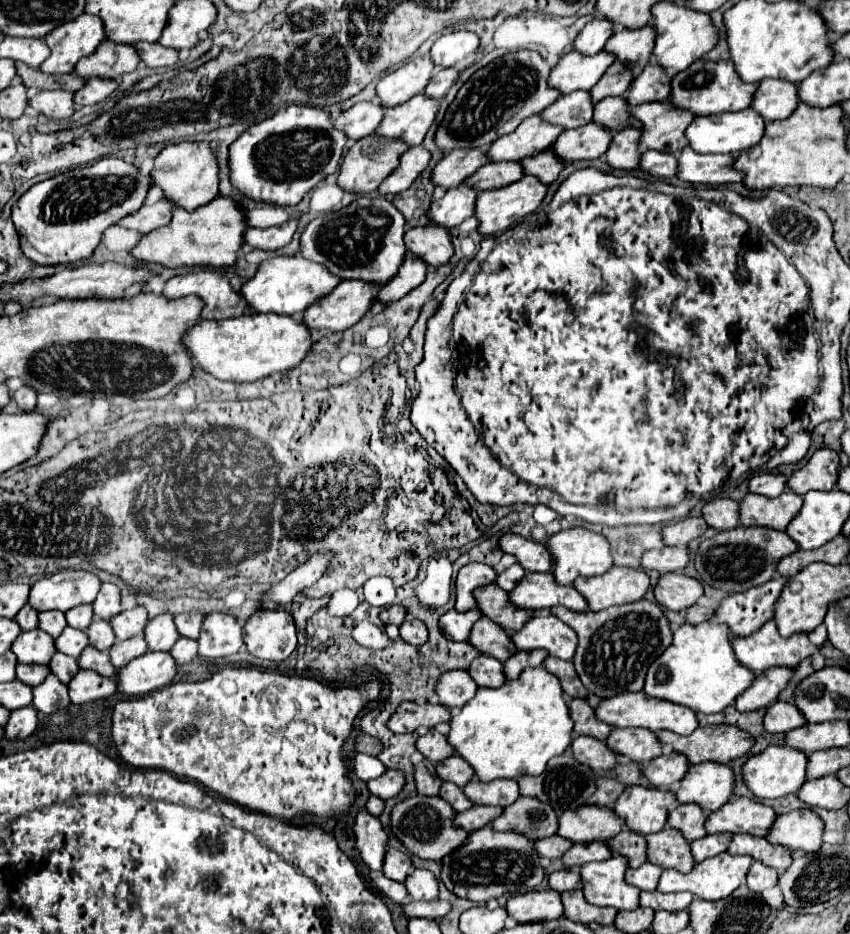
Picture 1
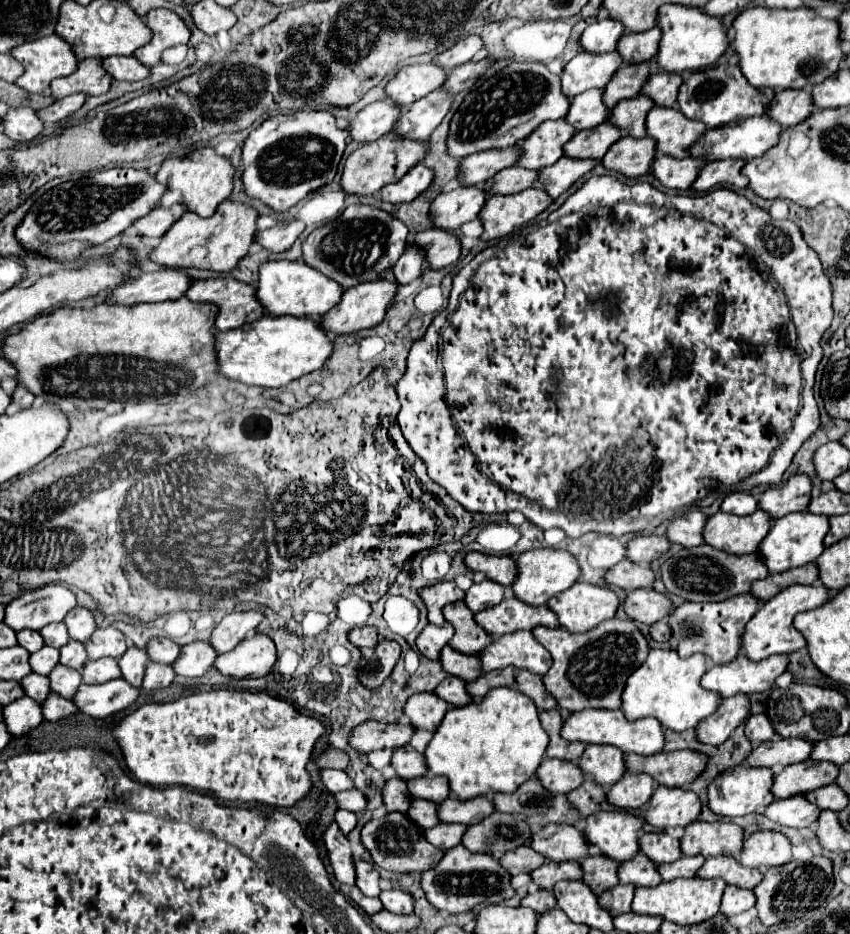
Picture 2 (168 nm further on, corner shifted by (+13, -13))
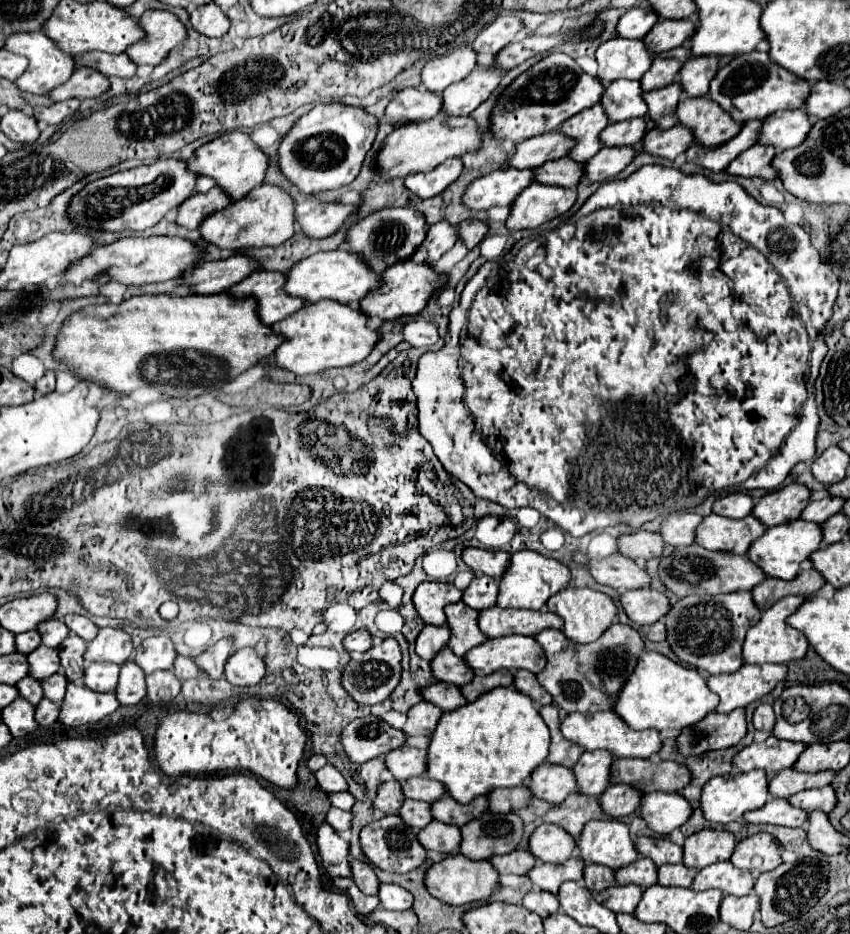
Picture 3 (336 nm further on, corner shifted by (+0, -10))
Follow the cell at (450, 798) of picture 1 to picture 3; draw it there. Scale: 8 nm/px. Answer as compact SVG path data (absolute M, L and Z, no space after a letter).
M407 801L401 805L401 809L397 811L397 815L401 817L401 821L419 831L423 825L431 823L431 805L429 803L423 803L423 801Z

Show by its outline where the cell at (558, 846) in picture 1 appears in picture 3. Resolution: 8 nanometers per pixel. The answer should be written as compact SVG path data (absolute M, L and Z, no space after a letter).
M515 849L507 855L495 855L489 861L499 871L499 875L505 875L505 873L527 875L527 871L535 865L535 857L527 851L521 851L521 849Z

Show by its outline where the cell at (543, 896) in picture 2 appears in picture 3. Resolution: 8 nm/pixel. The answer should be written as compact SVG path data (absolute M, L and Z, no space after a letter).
M533 889L523 897L523 907L537 913L539 917L547 917L547 915L553 915L555 911L559 911L559 901L555 899L553 893Z

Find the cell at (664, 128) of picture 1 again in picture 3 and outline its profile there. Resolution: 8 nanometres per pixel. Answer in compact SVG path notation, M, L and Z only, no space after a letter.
M683 97L677 107L681 125L693 129L695 141L703 147L715 147L733 139L743 125L719 107L719 103L705 97Z

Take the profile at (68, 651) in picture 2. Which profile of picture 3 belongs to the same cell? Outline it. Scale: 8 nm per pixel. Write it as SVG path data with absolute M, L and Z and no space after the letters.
M73 633L59 645L61 667L63 667L63 673L67 675L67 681L71 681L71 683L83 679L83 671L85 671L83 651L85 651L85 647L87 647L87 643Z

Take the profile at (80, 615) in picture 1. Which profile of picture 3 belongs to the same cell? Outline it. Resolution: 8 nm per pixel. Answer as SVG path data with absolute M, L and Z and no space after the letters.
M45 619L43 623L37 625L37 633L41 635L41 643L45 647L53 647L53 649L57 649L59 643L69 635L67 625L59 619Z

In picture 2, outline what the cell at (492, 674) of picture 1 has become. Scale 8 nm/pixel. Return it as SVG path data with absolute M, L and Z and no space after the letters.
M448 676L434 692L436 692L440 698L444 698L446 702L450 702L452 706L466 706L468 702L474 700L474 698L468 694L468 690L466 690L466 680L458 678L458 676Z

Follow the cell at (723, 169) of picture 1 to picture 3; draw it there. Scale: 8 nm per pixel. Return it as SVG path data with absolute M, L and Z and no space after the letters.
M753 145L727 167L727 173L741 177L763 177L765 181L773 181L777 177L777 169L771 165L775 153L777 149L771 145Z

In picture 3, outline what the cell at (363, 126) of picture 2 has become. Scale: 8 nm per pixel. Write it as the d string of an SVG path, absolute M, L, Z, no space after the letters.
M405 87L387 105L387 117L397 119L401 125L435 117L443 109L443 97L425 87Z

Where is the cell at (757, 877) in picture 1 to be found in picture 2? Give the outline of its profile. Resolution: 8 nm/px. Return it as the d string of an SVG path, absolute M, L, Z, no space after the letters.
M726 886L724 896L722 896L722 906L720 912L726 914L728 918L752 908L756 904L754 892L746 890L746 888L738 888L738 886Z

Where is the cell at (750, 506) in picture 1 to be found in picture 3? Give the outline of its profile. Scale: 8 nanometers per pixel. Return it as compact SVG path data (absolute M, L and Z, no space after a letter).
M707 515L695 529L695 543L709 551L727 551L745 555L747 547L763 535L765 527L753 515L745 519L723 519L721 515Z

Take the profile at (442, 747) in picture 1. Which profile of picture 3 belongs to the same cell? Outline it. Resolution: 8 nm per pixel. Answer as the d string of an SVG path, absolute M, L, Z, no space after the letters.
M401 745L399 749L385 755L385 767L393 773L397 781L407 781L409 777L423 775L423 759L427 759L425 751Z

